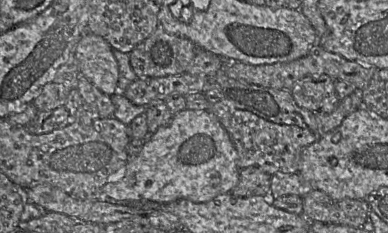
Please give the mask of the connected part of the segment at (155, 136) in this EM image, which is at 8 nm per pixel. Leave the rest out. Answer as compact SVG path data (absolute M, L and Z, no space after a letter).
M186 108L146 138L143 150L132 157L124 177L108 185L103 200L125 202L201 201L221 193L232 193L243 165L237 148L212 111Z

